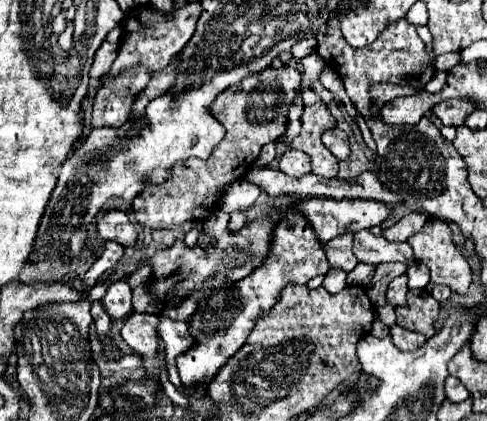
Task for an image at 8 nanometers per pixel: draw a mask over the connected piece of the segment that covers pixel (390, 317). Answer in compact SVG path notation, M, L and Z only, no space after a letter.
M389 303L377 309L377 317L379 317L379 321L383 321L387 327L391 327L391 325L395 325L395 323L397 323L397 317L395 317L395 309L393 309Z

